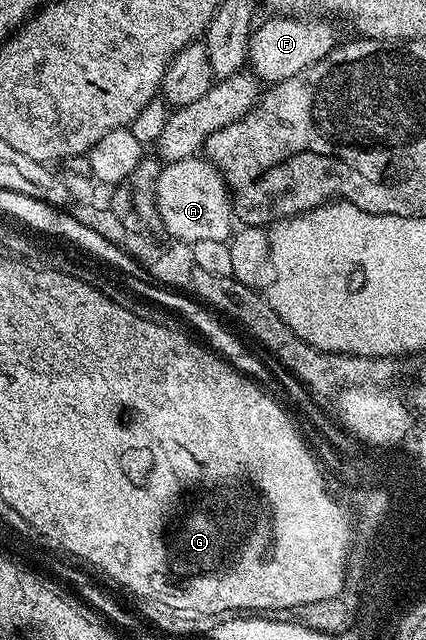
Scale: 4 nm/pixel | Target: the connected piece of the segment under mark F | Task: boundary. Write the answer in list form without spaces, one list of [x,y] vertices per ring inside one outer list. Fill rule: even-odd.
[[[276,16],[265,24],[257,23],[249,42],[247,63],[257,80],[274,85],[279,80],[294,78],[306,66],[314,66],[338,47],[336,28],[328,18],[293,18]]]

